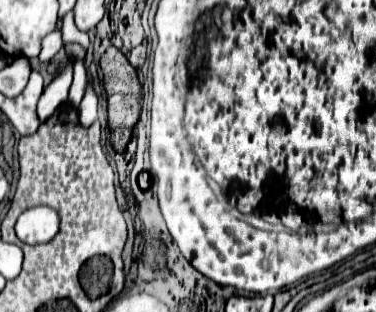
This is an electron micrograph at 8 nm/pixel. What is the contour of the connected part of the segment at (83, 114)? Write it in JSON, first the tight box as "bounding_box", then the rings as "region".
{"bounding_box":[79,82,97,126],"region":[[[87,82],[85,96],[79,104],[79,120],[87,120],[85,122],[87,126],[91,126],[97,120],[97,94],[95,88],[91,86],[91,82]]]}

